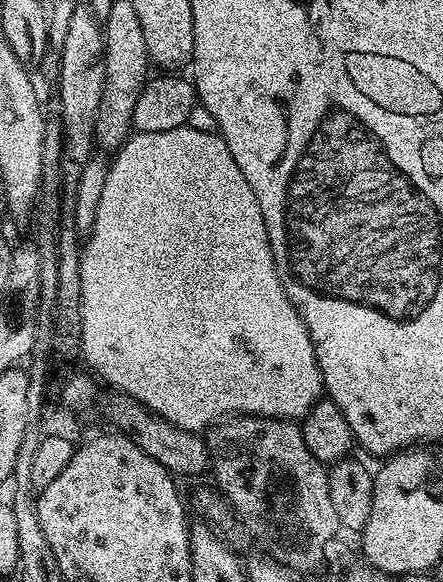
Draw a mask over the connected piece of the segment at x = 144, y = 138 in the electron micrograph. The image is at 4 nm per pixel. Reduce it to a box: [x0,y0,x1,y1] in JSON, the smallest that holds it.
[80,127,324,432]

